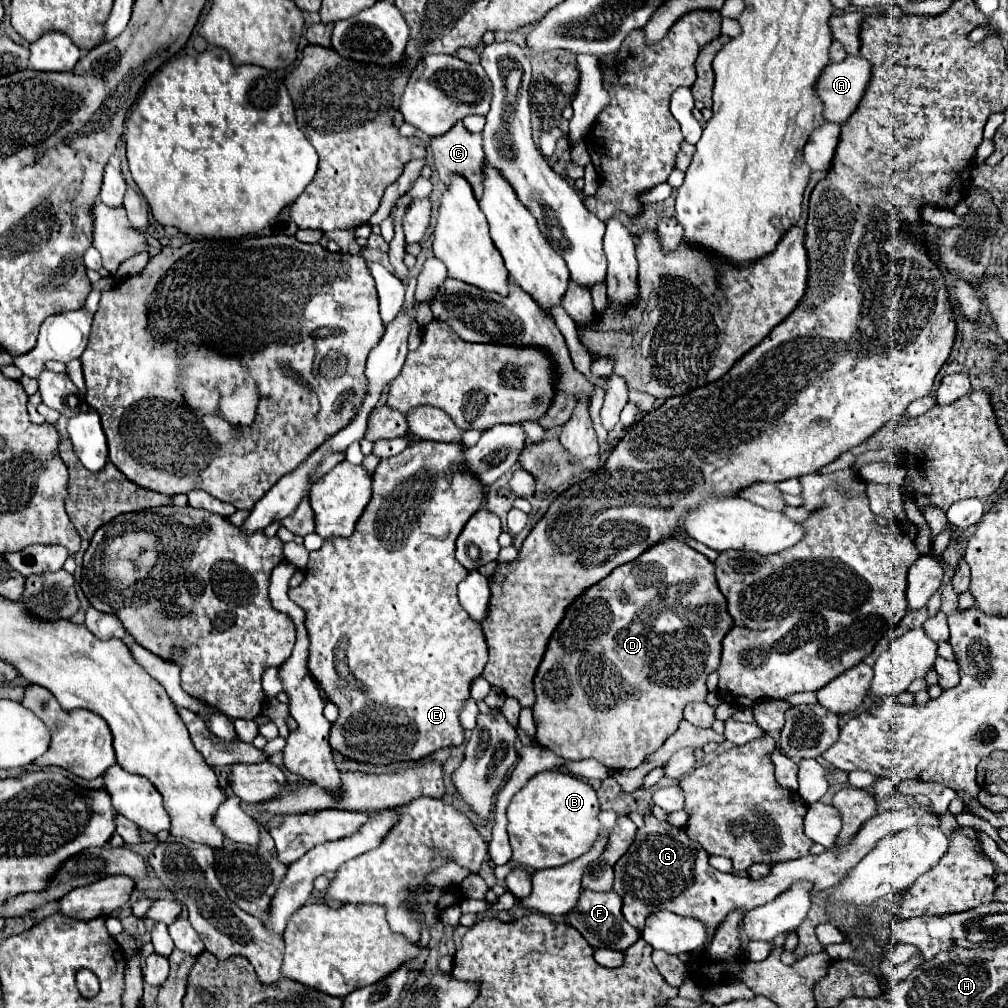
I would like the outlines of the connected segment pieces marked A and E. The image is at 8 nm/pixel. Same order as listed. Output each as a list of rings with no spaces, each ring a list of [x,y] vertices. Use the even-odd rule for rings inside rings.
[[[847,57],[841,63],[831,63],[817,79],[817,97],[825,105],[825,119],[845,123],[857,109],[871,79],[871,63],[863,57]]]
[[[417,441],[409,445],[401,455],[385,459],[377,465],[373,473],[373,493],[371,501],[365,507],[365,513],[359,517],[355,531],[349,539],[333,537],[325,539],[323,547],[309,553],[309,563],[305,569],[305,581],[299,587],[293,587],[289,591],[289,597],[297,605],[301,605],[307,611],[307,631],[311,639],[309,649],[309,671],[321,685],[321,689],[327,693],[327,701],[331,701],[339,709],[339,719],[331,727],[331,749],[345,759],[353,759],[359,763],[371,763],[371,765],[389,765],[389,763],[401,763],[401,761],[419,761],[429,757],[431,753],[461,745],[465,739],[465,729],[461,727],[459,713],[465,705],[465,701],[471,697],[469,689],[471,683],[483,673],[483,667],[487,663],[487,645],[483,639],[481,627],[471,621],[471,617],[465,613],[465,609],[459,605],[457,599],[457,585],[465,579],[467,569],[455,559],[455,539],[465,527],[467,519],[483,507],[483,499],[487,495],[485,489],[481,489],[481,483],[477,477],[469,477],[469,473],[461,473],[461,453],[465,451],[463,445],[449,445],[449,443],[437,443],[437,441]]]

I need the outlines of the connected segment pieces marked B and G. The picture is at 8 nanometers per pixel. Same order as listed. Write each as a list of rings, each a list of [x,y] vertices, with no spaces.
[[[541,771],[521,787],[507,807],[507,833],[513,849],[511,861],[533,869],[561,867],[589,851],[599,831],[599,801],[595,789],[575,775]]]
[[[907,807],[907,809],[901,809],[901,811],[887,811],[887,813],[877,813],[873,815],[863,827],[861,831],[851,839],[851,843],[843,849],[839,847],[833,847],[833,849],[827,849],[825,853],[821,855],[805,855],[801,859],[793,859],[789,861],[783,861],[771,866],[771,870],[767,877],[755,881],[755,879],[749,879],[749,877],[739,877],[739,875],[733,875],[733,873],[721,873],[717,869],[713,869],[709,865],[709,853],[693,839],[687,837],[687,833],[683,829],[677,829],[669,823],[661,823],[657,821],[653,815],[645,817],[645,825],[641,829],[637,829],[637,835],[635,835],[635,841],[631,843],[631,847],[627,849],[627,853],[615,863],[615,883],[613,883],[613,891],[617,891],[617,895],[621,895],[623,899],[623,915],[625,919],[637,927],[637,929],[643,929],[643,923],[645,919],[653,913],[653,911],[661,911],[661,909],[667,909],[667,911],[673,911],[677,915],[683,915],[683,917],[693,917],[693,919],[699,919],[699,921],[705,921],[705,927],[709,927],[709,941],[705,943],[705,947],[711,943],[717,927],[725,921],[725,917],[731,913],[731,911],[741,911],[741,913],[747,913],[749,909],[755,909],[759,905],[765,905],[769,901],[773,901],[779,893],[783,893],[785,889],[791,887],[793,881],[797,879],[809,879],[813,883],[813,895],[827,889],[827,887],[833,887],[835,883],[839,883],[841,877],[847,875],[849,869],[853,869],[885,835],[891,835],[895,831],[901,831],[901,829],[907,829],[907,827],[913,827],[913,825],[939,825],[939,817],[937,813],[933,811],[927,811],[927,809],[913,809],[913,807]]]

